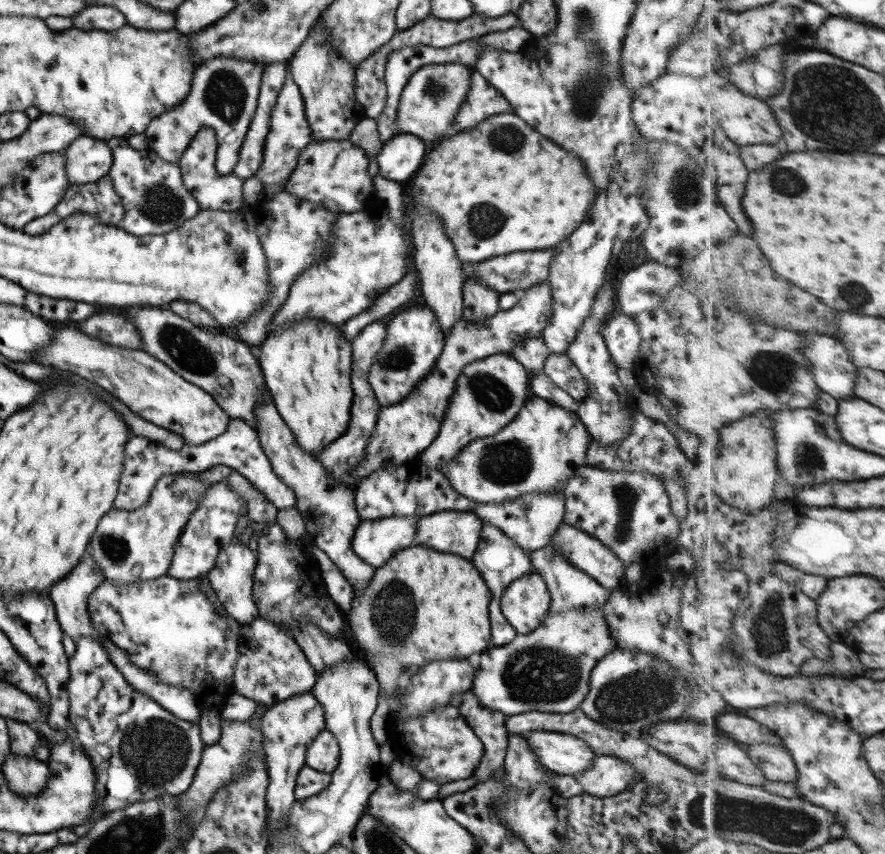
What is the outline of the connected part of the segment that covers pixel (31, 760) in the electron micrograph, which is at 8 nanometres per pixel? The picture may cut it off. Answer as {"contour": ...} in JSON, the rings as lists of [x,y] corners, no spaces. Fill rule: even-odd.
{"contour":[[[8,753],[6,761],[2,763],[1,772],[10,789],[18,795],[36,795],[46,787],[50,777],[48,763],[36,757],[26,757]]]}

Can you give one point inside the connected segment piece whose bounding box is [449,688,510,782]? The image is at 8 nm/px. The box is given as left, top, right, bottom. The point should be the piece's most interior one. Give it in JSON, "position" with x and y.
{"position":[488,724]}

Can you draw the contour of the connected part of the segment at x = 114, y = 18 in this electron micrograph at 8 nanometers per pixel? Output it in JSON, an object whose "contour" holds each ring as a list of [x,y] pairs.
{"contour":[[[88,6],[83,12],[72,19],[73,26],[80,30],[120,30],[127,25],[122,12],[110,6]]]}

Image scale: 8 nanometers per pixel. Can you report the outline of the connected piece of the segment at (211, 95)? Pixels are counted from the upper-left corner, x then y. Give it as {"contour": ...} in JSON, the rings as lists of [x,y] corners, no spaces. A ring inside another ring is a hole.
{"contour":[[[226,56],[210,58],[210,60],[201,63],[193,73],[190,93],[186,95],[186,100],[162,113],[158,118],[154,117],[154,120],[150,121],[150,124],[146,127],[143,133],[148,139],[148,150],[154,151],[166,162],[179,164],[182,153],[186,151],[192,139],[198,134],[198,130],[210,128],[215,132],[217,138],[216,172],[224,178],[232,177],[233,168],[238,164],[238,154],[257,107],[264,67],[266,65],[262,64],[262,62],[248,62],[248,60],[226,58]]]}

